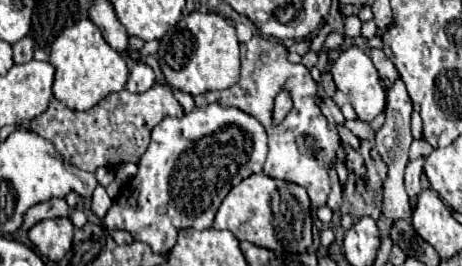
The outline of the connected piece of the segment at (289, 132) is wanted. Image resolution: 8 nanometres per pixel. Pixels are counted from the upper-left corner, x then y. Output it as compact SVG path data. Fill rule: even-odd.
M253 35L249 43L241 45L241 75L235 85L231 85L225 91L209 91L205 93L207 103L221 103L237 107L255 119L265 127L269 135L269 155L265 161L265 175L273 179L283 179L297 183L307 189L313 209L327 203L329 195L329 175L327 169L331 163L335 163L335 149L339 143L339 135L333 123L329 123L319 107L315 105L315 91L317 85L309 75L309 69L301 63L289 63L287 61L287 49L281 43L267 41L259 35ZM281 87L287 87L291 91L293 109L287 113L287 117L275 125L273 123L273 103L275 95Z

